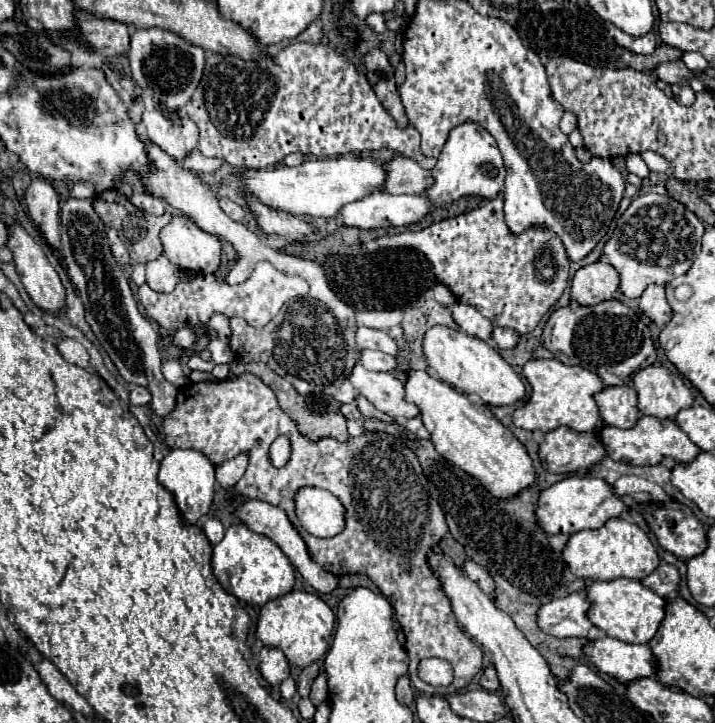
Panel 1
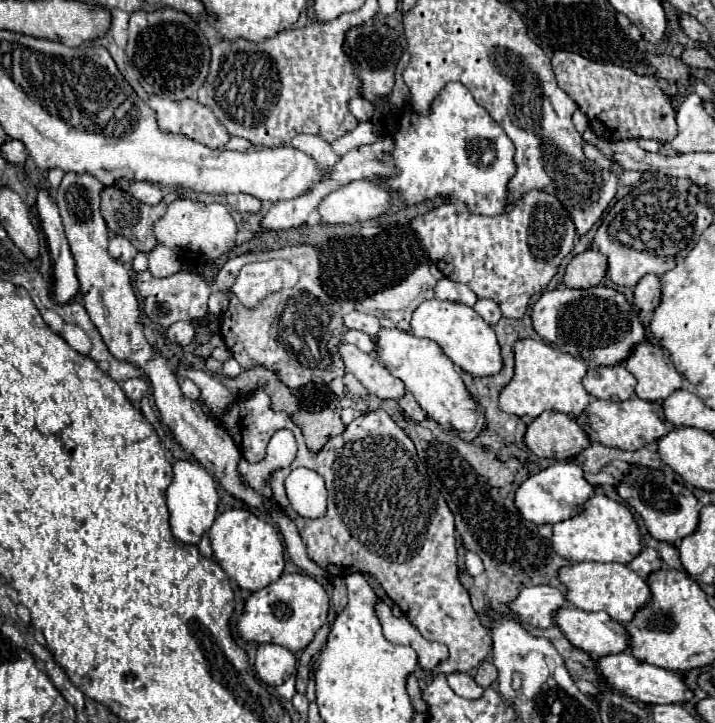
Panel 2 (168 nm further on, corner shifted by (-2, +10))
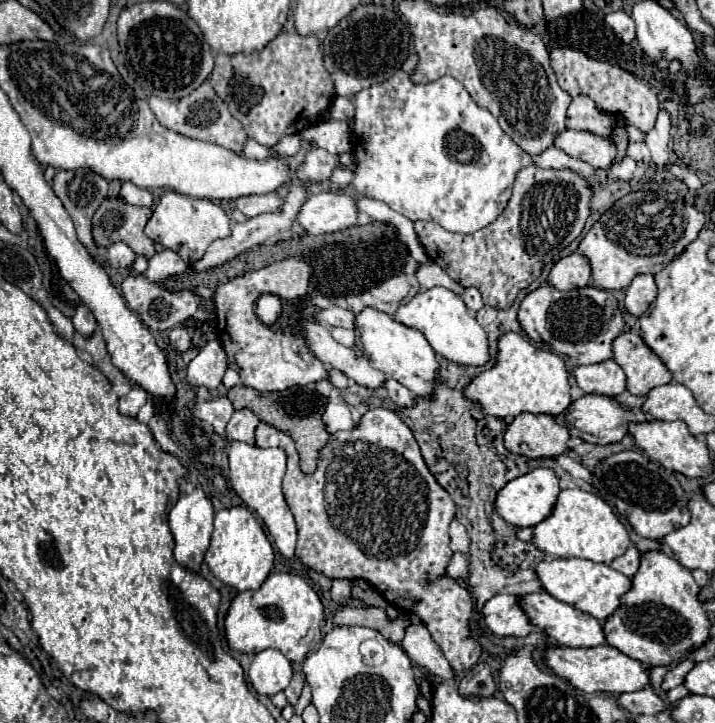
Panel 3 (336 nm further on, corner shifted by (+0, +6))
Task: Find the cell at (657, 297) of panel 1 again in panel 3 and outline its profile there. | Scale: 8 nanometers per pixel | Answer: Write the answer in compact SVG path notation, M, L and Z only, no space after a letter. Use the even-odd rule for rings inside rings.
M641 274L635 276L631 286L627 288L627 296L625 296L625 308L629 314L633 316L643 316L647 312L647 308L651 306L651 302L655 300L657 294L657 286L651 274Z

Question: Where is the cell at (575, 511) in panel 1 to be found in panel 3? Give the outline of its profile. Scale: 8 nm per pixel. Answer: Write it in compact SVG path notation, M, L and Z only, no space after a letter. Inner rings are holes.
M535 468L533 472L519 476L505 484L503 490L499 490L497 500L495 500L495 510L497 514L507 520L513 526L525 528L525 526L537 526L549 512L553 512L553 504L557 502L557 492L561 492L559 486L559 476L551 468Z

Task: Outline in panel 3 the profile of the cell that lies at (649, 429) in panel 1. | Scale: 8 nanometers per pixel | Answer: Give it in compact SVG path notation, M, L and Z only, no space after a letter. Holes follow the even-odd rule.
M585 394L583 398L575 400L563 416L561 414L555 416L557 422L561 422L561 418L563 418L565 428L571 432L571 436L579 436L579 438L583 438L585 442L591 442L591 444L621 442L623 436L629 434L629 424L631 422L645 422L647 420L645 412L633 412L627 406L619 404L615 398L597 396L597 394Z

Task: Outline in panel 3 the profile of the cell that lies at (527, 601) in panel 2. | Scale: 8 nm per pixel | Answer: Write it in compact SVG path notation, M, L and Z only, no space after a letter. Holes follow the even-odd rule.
M497 594L483 606L483 620L497 636L527 636L533 632L533 622L525 616L515 594Z

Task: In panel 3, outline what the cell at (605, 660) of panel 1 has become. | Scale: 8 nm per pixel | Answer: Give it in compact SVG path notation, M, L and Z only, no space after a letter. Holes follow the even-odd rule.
M541 592L541 594L527 594L521 598L521 606L523 610L527 612L527 616L531 618L531 622L541 630L545 632L547 636L555 638L561 646L571 646L571 648L595 648L595 646L601 646L605 644L605 632L603 632L603 626L597 618L553 598L551 594L547 592Z

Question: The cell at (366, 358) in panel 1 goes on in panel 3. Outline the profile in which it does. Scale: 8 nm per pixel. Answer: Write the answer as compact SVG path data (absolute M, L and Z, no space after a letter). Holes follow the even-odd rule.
M333 328L333 338L349 348L355 348L355 330L345 330L345 328Z

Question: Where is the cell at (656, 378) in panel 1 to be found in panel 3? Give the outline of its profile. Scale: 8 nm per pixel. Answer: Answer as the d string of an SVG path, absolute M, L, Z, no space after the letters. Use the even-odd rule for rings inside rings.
M627 330L613 342L613 354L613 360L627 376L627 390L633 396L647 396L649 390L669 384L673 378L661 358L635 330Z

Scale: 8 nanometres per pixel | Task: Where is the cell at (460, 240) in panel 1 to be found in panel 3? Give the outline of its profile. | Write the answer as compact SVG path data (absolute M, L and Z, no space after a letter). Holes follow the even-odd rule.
M527 166L517 174L513 186L513 198L509 200L507 208L487 228L463 236L463 234L453 234L439 224L417 220L415 234L421 246L425 248L429 260L433 260L439 268L443 268L453 280L457 280L463 288L469 286L477 288L487 306L493 306L497 310L507 310L513 306L517 294L523 288L531 286L531 282L535 282L541 276L543 266L557 260L561 250L567 248L583 232L585 220L591 214L591 196L593 190L589 188L587 180L573 170L543 170L537 166Z

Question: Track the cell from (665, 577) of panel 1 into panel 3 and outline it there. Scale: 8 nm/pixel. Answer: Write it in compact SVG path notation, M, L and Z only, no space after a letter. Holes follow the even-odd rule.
M629 546L629 548L627 548L627 552L625 552L621 558L613 560L611 568L613 568L613 570L623 572L623 574L625 574L625 576L629 576L629 578L633 578L633 576L635 576L635 572L637 572L637 568L639 568L639 564L641 564L641 552L639 552L637 548Z

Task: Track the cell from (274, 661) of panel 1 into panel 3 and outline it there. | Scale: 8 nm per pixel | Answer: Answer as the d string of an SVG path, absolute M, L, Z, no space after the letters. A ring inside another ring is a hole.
M263 650L251 662L249 682L257 694L273 696L289 686L291 674L291 662L279 650Z

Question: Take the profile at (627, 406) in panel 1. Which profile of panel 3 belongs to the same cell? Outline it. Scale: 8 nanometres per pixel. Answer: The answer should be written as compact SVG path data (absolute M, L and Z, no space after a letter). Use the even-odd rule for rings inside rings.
M615 360L579 366L575 370L575 382L587 394L603 394L611 398L623 394L627 388L627 376Z

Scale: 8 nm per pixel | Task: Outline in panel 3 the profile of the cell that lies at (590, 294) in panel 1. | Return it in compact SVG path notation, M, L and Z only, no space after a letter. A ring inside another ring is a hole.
M577 252L567 258L561 258L549 274L549 284L563 292L573 288L585 288L589 286L589 280L591 280L591 264L589 260L585 260L585 256Z

